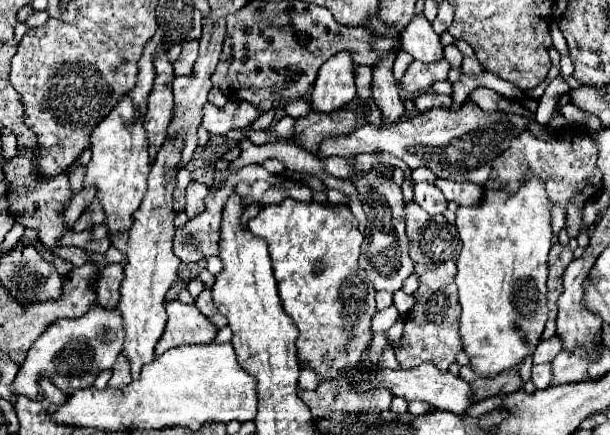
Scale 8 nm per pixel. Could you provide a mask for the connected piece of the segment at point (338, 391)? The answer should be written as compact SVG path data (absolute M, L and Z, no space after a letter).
M342 377L336 381L322 381L316 391L298 391L298 395L310 407L316 419L330 419L336 413L382 413L390 409L392 401L392 393L380 387L368 393L356 393Z

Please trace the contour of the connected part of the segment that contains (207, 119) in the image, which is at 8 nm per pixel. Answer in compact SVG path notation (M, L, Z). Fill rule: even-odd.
M228 101L224 107L212 103L204 105L202 127L212 135L226 135L232 129L248 127L260 113L244 101Z

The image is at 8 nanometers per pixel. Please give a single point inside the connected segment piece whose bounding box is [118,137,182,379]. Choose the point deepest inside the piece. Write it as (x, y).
(151, 269)

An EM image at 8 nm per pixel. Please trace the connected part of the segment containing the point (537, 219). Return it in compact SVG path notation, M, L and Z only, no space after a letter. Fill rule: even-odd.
M526 179L516 195L486 189L484 199L476 207L460 207L456 213L456 227L462 239L458 257L458 295L462 305L460 315L460 341L470 357L470 367L478 377L494 377L502 371L514 369L536 351L544 331L546 307L546 277L548 277L548 251L552 247L550 209L544 185L540 179Z

